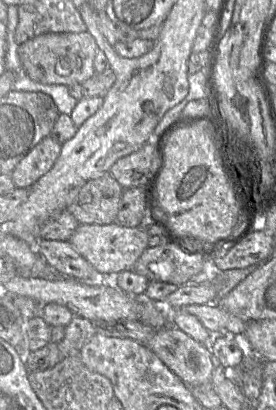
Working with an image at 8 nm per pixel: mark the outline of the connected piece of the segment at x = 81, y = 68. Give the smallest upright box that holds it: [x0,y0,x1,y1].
[17,33,98,85]

